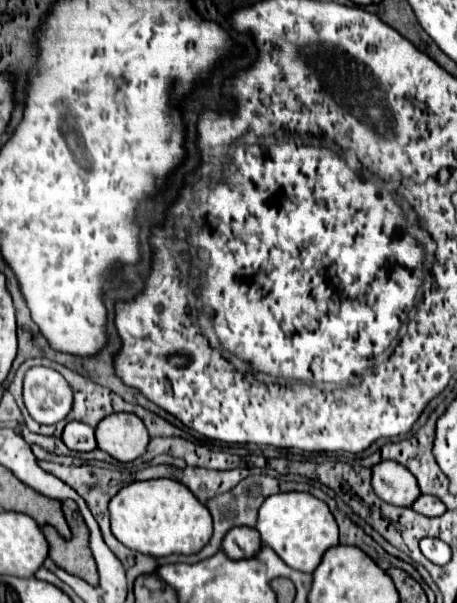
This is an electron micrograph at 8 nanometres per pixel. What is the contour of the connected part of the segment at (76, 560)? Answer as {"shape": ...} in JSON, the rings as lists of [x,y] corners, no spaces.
{"shape":[[[64,500],[62,502],[64,516],[68,520],[68,526],[72,530],[72,540],[60,538],[54,526],[44,526],[42,532],[50,544],[50,558],[54,560],[56,566],[66,570],[68,574],[74,574],[88,584],[96,586],[98,584],[98,572],[96,572],[96,562],[88,546],[88,526],[78,512],[78,506],[74,500]]]}

